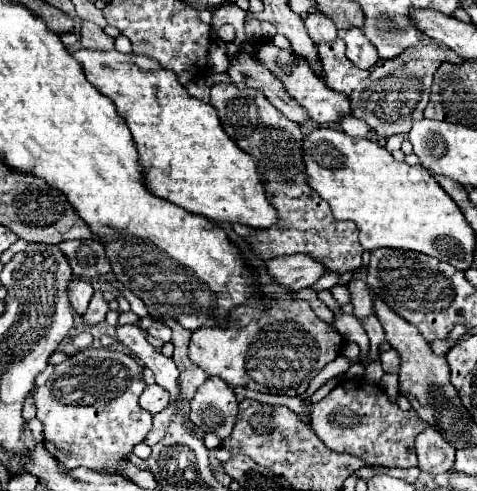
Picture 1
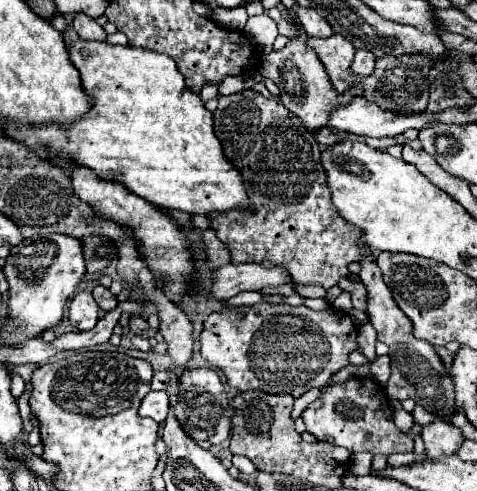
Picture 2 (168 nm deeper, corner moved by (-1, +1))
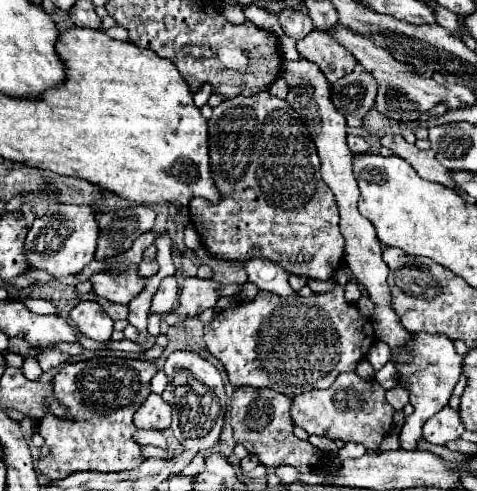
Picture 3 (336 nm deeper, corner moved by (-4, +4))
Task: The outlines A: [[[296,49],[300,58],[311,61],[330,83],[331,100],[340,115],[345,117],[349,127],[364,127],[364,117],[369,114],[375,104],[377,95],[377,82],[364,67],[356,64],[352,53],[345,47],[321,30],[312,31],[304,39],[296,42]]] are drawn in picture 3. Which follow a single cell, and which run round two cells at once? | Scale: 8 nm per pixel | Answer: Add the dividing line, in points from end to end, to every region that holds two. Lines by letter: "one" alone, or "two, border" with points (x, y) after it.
A: two, border (356, 64), (351, 72), (330, 83)

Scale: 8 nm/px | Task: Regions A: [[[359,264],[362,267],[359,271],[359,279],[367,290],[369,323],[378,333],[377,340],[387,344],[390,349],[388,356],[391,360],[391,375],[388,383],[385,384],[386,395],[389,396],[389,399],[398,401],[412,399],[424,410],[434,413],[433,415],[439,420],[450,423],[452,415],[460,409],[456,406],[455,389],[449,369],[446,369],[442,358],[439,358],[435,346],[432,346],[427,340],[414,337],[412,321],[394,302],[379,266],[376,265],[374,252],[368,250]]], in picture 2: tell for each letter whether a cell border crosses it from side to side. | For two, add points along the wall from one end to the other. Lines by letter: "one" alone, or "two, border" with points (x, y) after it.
A: one

